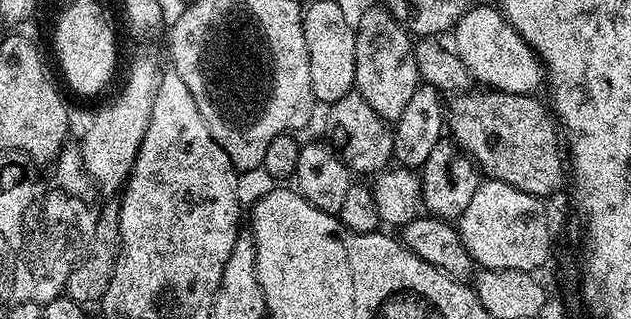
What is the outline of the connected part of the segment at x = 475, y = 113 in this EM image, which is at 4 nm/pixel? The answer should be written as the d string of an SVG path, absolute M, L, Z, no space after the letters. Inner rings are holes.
M462 92L449 105L449 133L490 180L509 183L540 199L555 193L569 177L561 126L552 110L530 93Z

